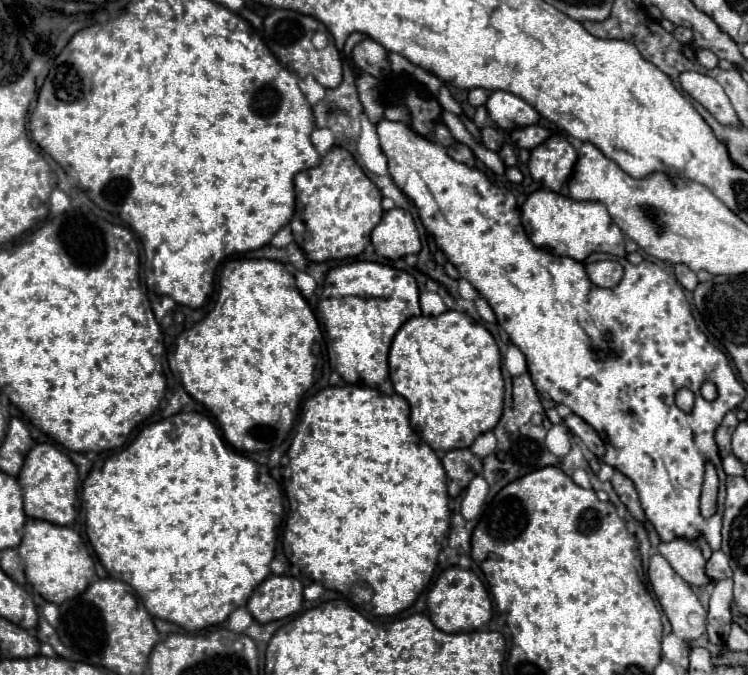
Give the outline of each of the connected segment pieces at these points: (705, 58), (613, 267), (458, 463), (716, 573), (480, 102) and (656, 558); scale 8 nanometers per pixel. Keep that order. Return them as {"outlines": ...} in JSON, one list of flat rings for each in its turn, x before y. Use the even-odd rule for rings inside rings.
{"outlines":[[[698,50,698,52,696,52,696,58,698,58,698,62,700,62,704,68,708,68,708,70,712,70,712,68,718,66,718,56,716,56,712,50]],[[594,262,586,266,590,280,602,288,614,288,622,280,622,266,618,262]],[[468,448,446,452,442,458,442,466,448,476,448,494,452,498,466,490,470,480,482,472,482,460]],[[722,550,712,552,712,556,706,560,706,576,712,582,720,582,726,578,732,578,732,568,728,564,728,558]],[[474,88,468,92,468,102,478,108,478,106,484,106,486,104,486,98,488,98,488,92,484,88]],[[654,554,650,558,650,566,648,566,648,578,655,599,664,610,664,614,668,616,670,624,672,624,672,632,676,636,680,636,686,642,692,642,696,638,700,638,706,632,706,610,700,604,698,596,692,592,690,584,684,582,674,570,672,566,666,562,666,558,662,558,662,554]]]}

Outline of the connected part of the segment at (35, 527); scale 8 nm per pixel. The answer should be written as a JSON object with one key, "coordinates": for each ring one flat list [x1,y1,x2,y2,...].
{"coordinates":[[28,520,24,526,22,544,18,548,28,584,48,602,62,604,82,594,94,578,94,562,78,532,66,526,56,526,44,520]]}

